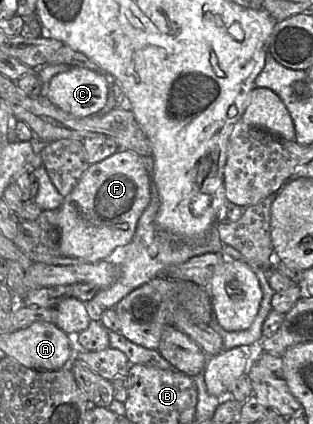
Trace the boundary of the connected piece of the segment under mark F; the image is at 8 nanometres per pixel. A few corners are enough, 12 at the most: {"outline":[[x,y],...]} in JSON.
{"outline":[[143,156],[91,164],[60,206],[62,257],[114,260],[150,201]]}

